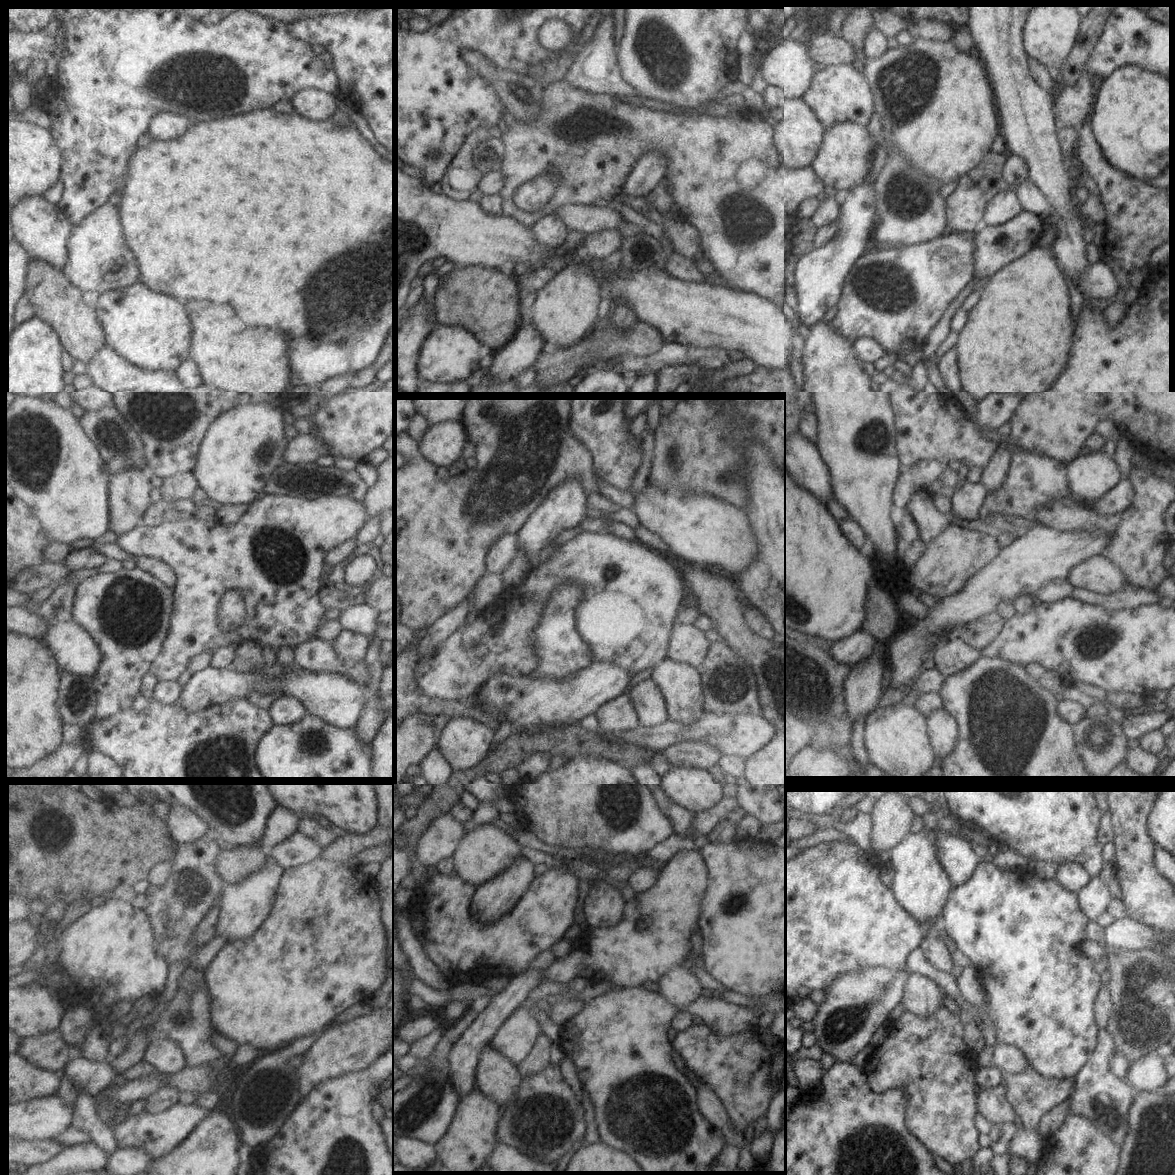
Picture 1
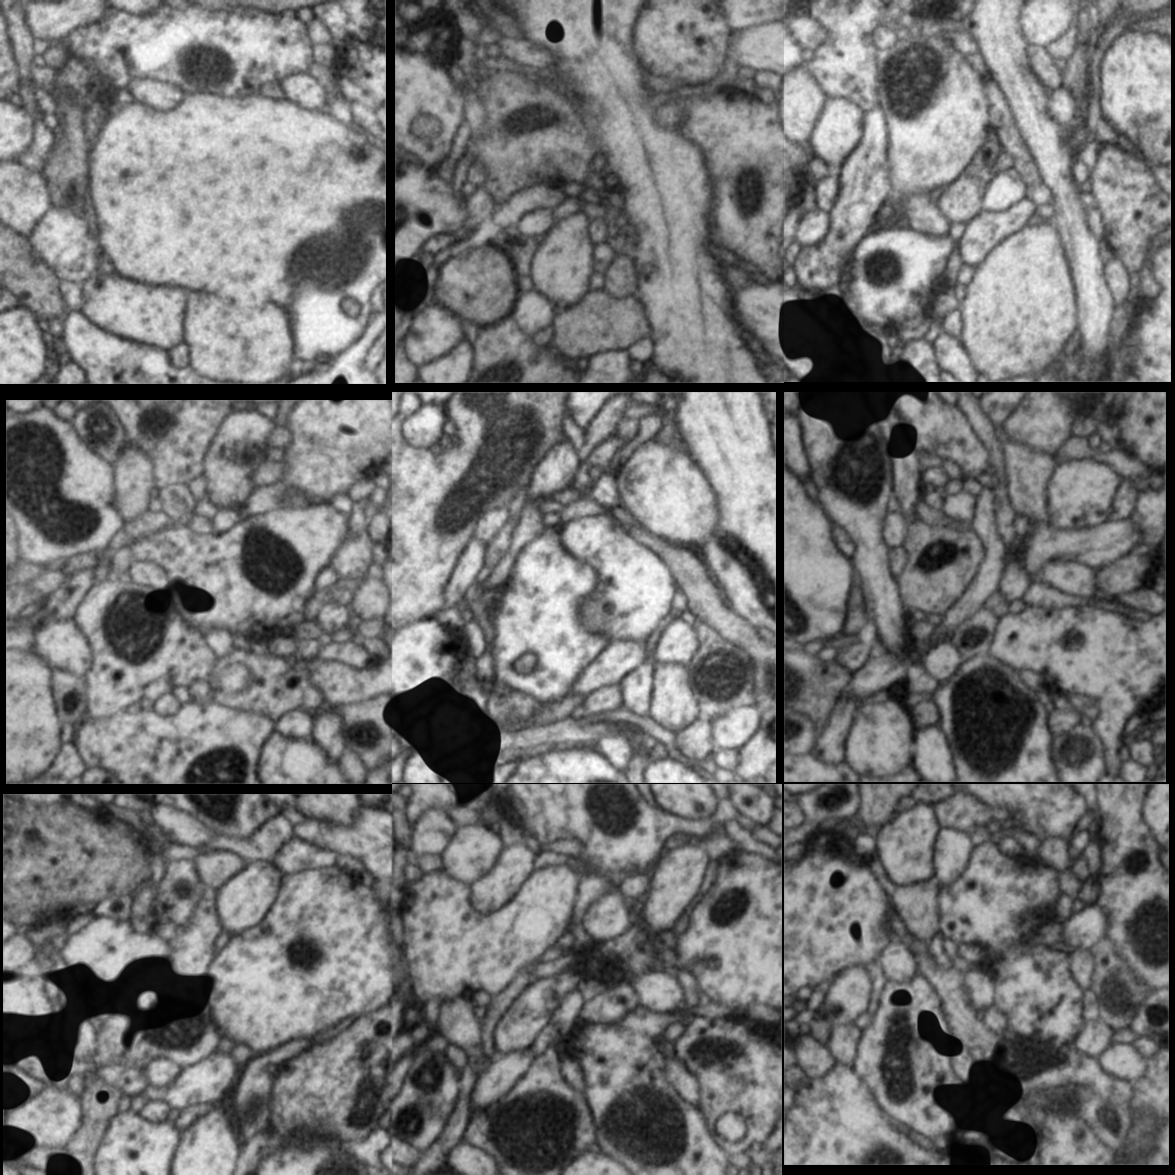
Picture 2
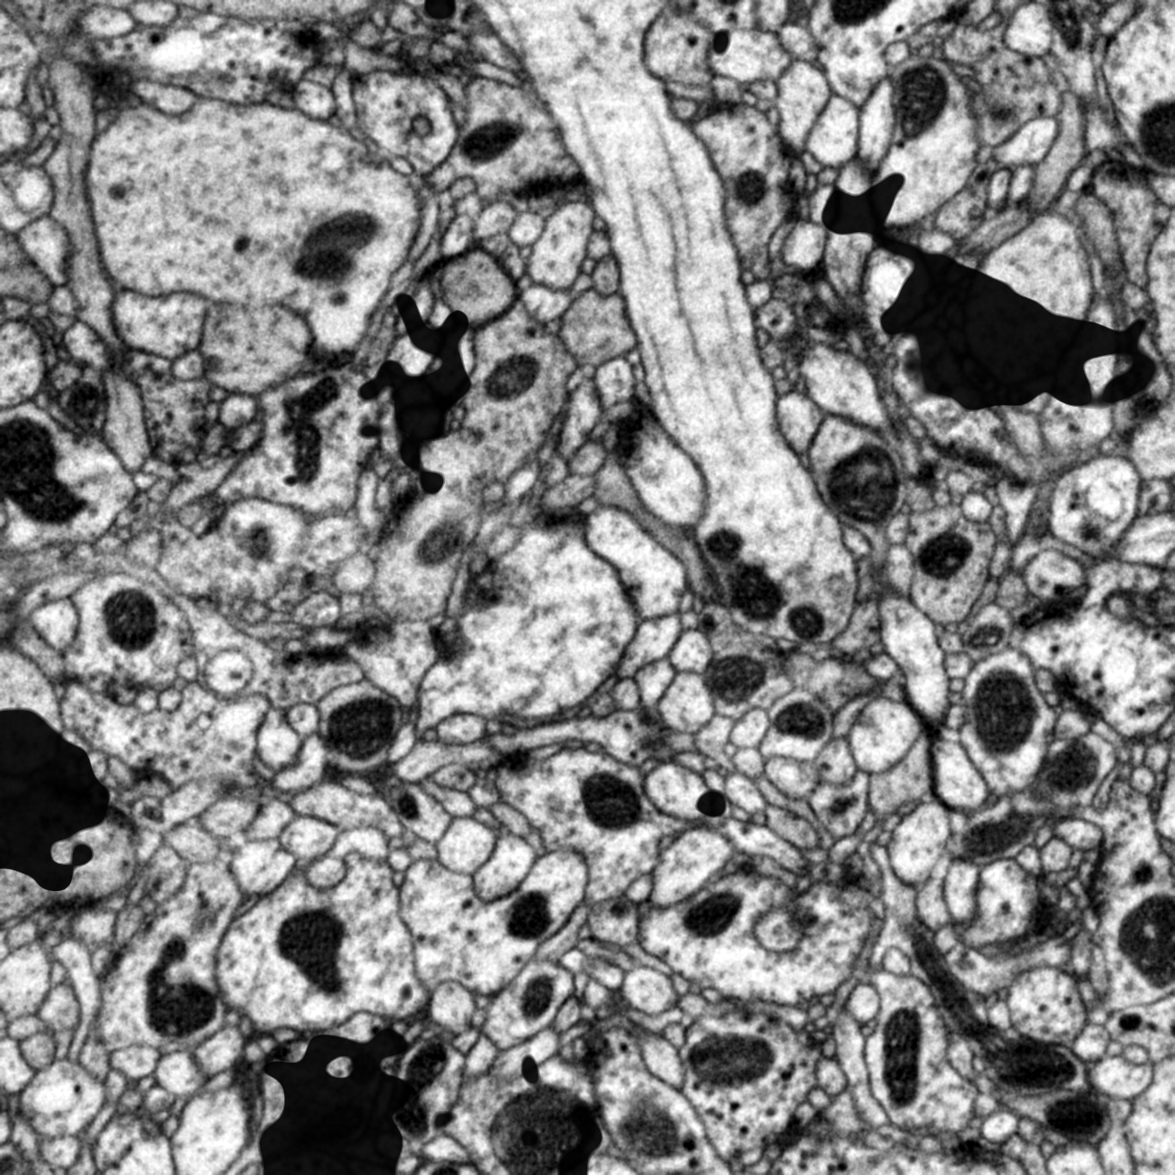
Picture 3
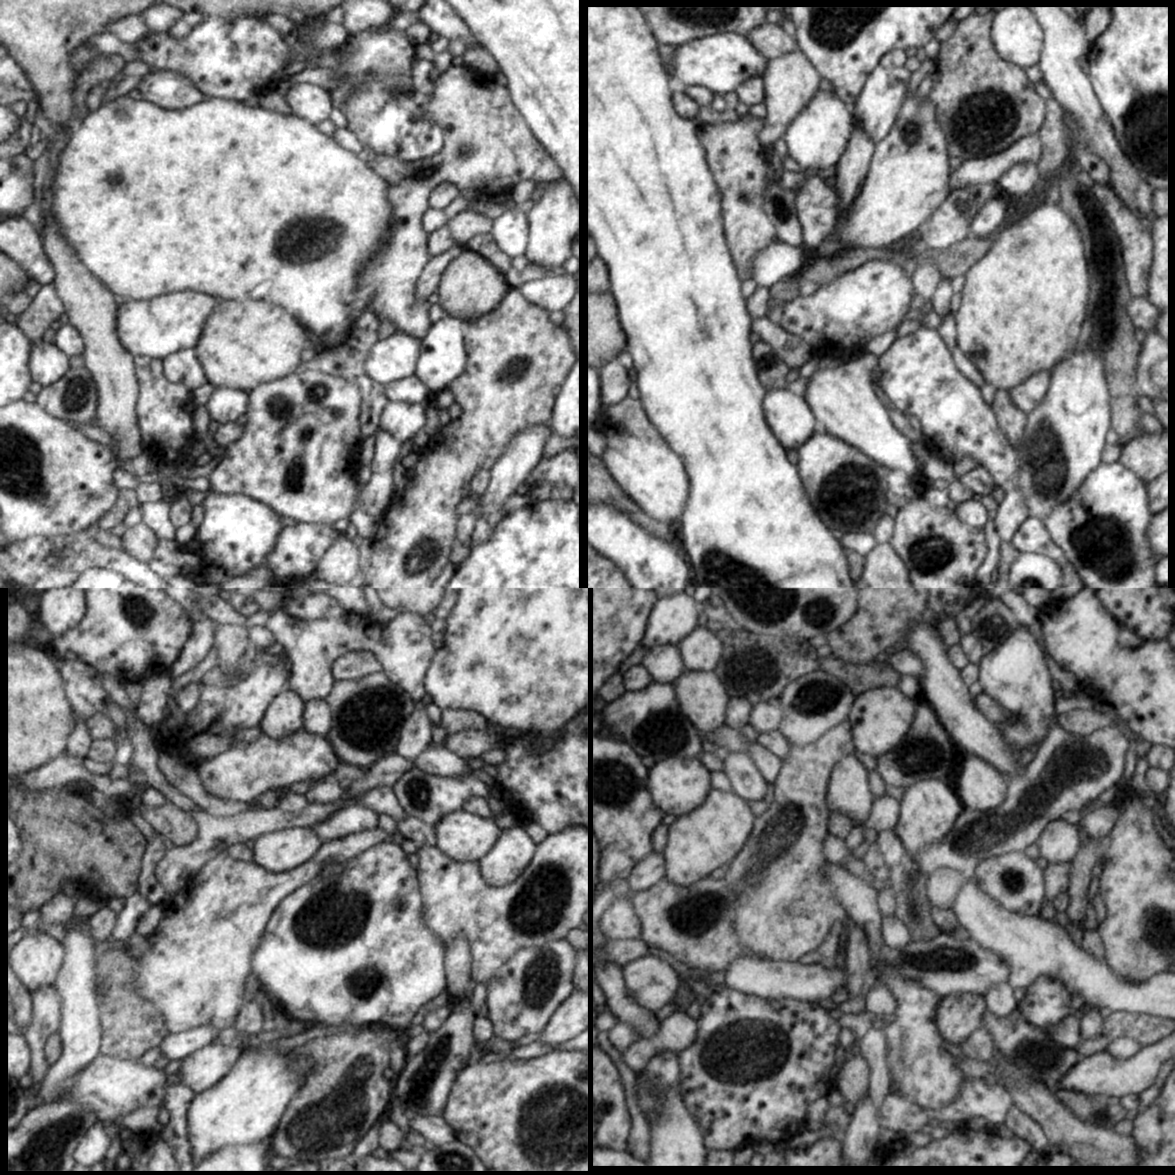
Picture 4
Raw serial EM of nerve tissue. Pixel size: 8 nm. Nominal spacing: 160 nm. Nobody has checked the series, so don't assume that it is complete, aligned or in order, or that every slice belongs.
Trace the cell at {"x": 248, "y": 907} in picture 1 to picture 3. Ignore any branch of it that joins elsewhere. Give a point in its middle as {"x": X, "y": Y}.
{"x": 260, "y": 867}

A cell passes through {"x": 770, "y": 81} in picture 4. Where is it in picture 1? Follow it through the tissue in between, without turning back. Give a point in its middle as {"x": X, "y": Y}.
{"x": 791, "y": 136}

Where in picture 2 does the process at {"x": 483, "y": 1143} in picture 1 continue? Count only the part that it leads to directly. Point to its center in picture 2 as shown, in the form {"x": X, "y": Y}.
{"x": 508, "y": 1070}

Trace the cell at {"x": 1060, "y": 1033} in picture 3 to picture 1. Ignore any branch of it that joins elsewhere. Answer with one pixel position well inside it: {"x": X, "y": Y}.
{"x": 1022, "y": 932}

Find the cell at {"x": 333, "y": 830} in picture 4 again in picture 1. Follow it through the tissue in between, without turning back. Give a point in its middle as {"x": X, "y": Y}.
{"x": 298, "y": 849}

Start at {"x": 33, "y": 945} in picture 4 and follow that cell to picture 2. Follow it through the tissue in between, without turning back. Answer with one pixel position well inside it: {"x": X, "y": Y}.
{"x": 18, "y": 1007}

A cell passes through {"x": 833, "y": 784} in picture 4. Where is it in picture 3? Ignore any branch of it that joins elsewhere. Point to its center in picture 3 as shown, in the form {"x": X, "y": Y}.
{"x": 835, "y": 763}

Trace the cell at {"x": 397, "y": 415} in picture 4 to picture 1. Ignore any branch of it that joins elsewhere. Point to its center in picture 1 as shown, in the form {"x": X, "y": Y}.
{"x": 444, "y": 442}

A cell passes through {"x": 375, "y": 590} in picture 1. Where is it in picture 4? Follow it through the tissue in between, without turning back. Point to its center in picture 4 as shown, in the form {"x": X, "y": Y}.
{"x": 341, "y": 566}

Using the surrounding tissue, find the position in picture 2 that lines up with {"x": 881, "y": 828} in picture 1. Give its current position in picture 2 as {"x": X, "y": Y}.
{"x": 871, "y": 810}

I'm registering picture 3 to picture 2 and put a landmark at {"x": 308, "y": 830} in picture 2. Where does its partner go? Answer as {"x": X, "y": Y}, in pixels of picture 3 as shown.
{"x": 306, "y": 820}

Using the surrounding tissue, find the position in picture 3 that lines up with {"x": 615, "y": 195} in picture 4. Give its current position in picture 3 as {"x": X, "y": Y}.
{"x": 622, "y": 189}

